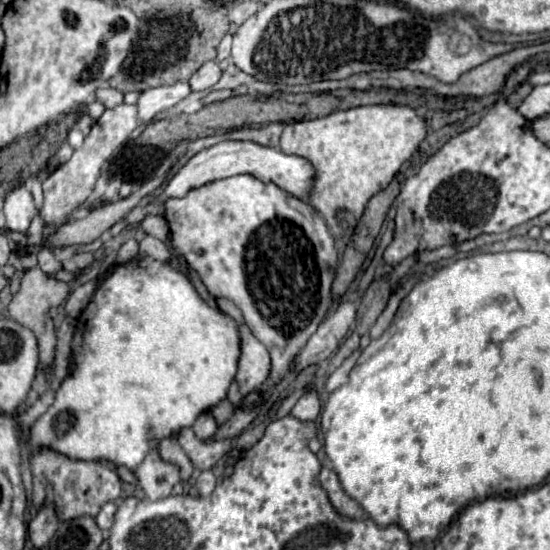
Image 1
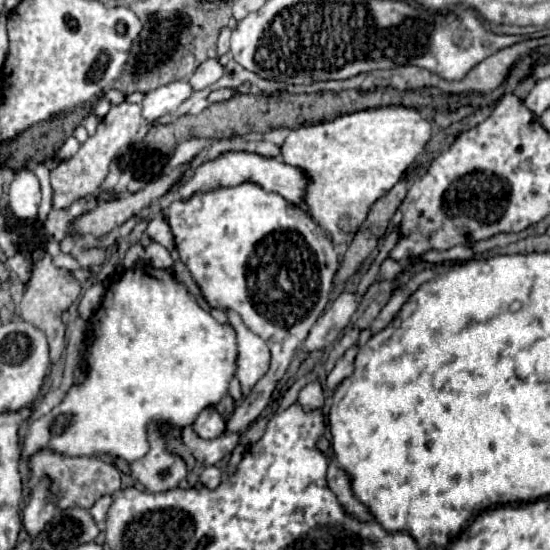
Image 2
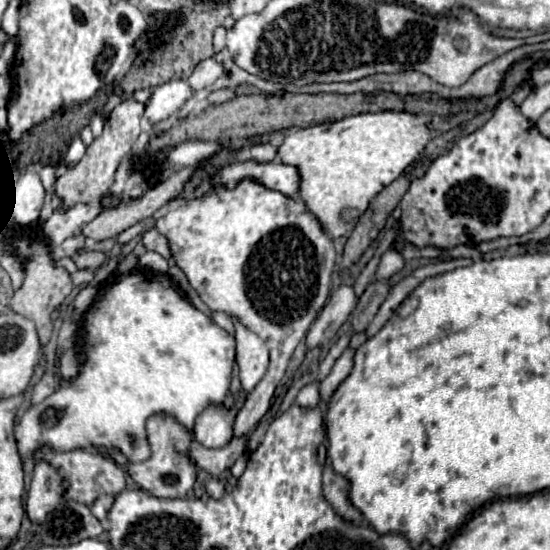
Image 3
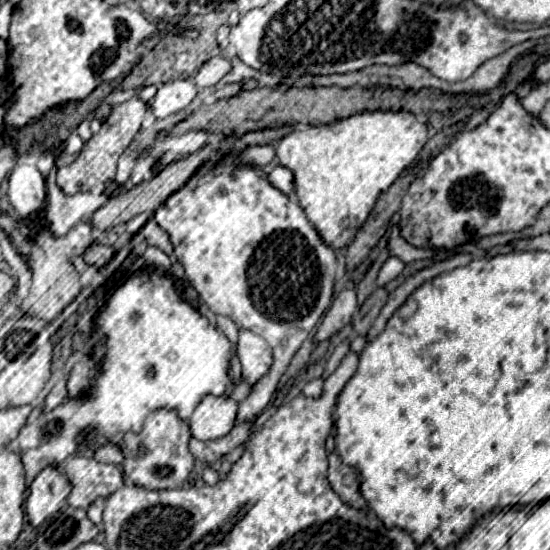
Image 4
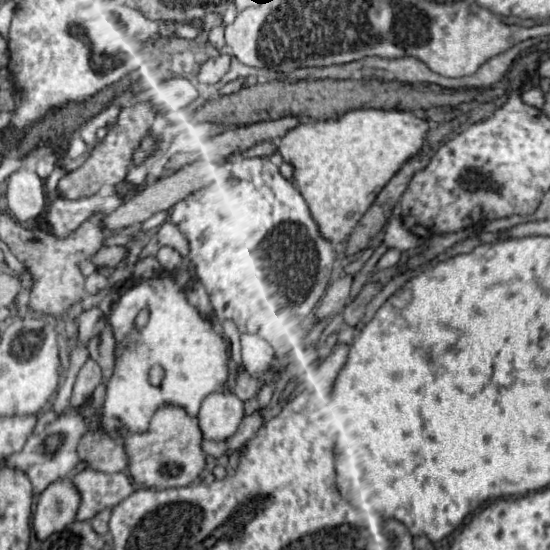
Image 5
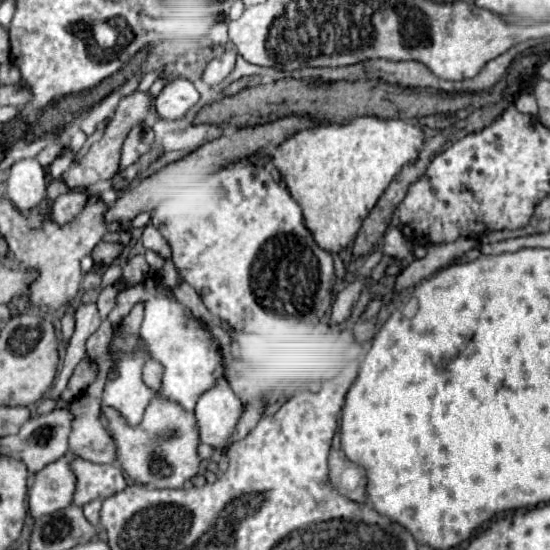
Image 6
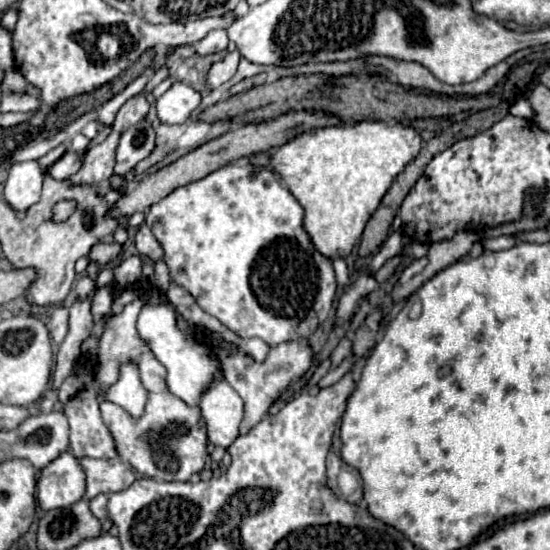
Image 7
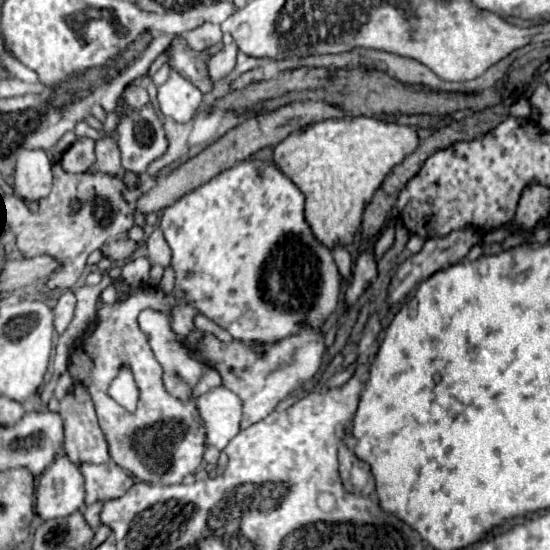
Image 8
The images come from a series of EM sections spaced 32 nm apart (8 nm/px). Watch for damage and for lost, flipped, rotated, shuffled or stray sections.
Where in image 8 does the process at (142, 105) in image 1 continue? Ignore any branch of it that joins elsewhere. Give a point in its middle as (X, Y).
(177, 100)

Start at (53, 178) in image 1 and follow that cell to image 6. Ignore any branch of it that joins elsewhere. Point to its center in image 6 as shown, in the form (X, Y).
(102, 162)

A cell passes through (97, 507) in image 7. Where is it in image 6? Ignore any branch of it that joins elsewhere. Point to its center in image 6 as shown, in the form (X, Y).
(92, 511)

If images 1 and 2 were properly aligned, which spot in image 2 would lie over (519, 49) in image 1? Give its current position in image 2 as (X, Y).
(520, 42)

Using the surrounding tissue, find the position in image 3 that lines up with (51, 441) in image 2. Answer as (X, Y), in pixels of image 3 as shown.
(47, 432)

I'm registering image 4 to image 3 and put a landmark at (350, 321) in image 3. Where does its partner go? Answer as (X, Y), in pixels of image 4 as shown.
(353, 323)

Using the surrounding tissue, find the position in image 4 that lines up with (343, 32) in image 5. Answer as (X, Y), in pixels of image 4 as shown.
(350, 37)

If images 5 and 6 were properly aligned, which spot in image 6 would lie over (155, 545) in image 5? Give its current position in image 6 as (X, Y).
(146, 544)

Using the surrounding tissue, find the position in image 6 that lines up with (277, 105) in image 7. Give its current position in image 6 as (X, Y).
(275, 105)

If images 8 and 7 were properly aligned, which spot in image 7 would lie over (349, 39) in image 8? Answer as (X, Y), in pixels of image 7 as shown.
(354, 41)

